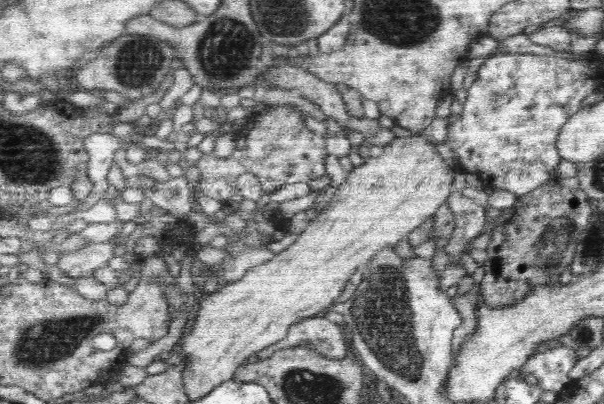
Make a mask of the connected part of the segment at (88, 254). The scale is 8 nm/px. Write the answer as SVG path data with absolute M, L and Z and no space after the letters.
M110 243L84 244L74 253L60 256L57 266L70 278L94 278L94 272L114 258L115 247Z

